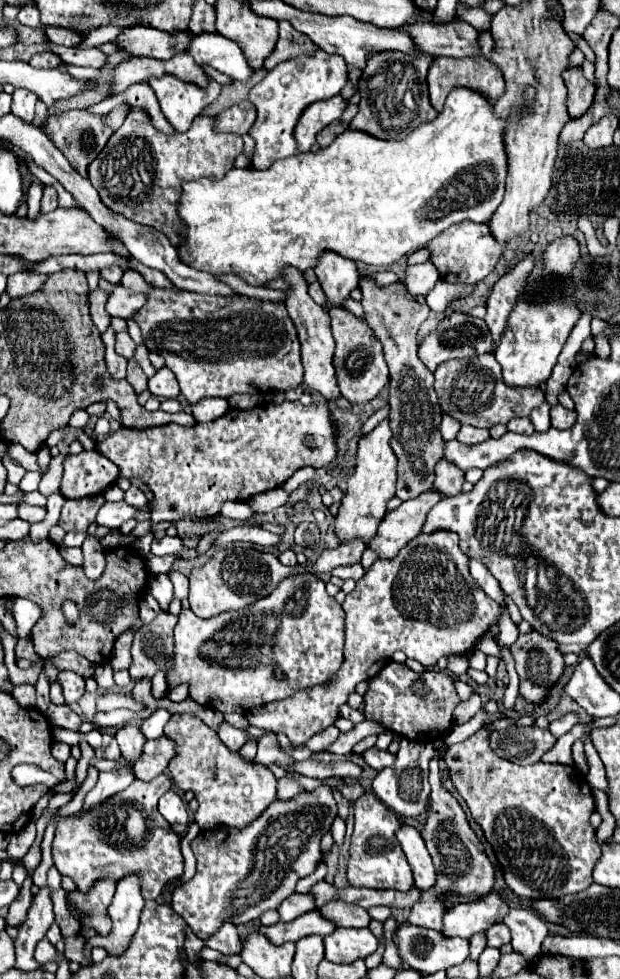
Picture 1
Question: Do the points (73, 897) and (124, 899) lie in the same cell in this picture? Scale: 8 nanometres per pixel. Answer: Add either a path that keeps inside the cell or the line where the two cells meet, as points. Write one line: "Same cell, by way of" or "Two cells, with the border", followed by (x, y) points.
Two cells, with the border (98, 935), (106, 936), (111, 931), (112, 920), (109, 918), (107, 910), (115, 895), (116, 883)

